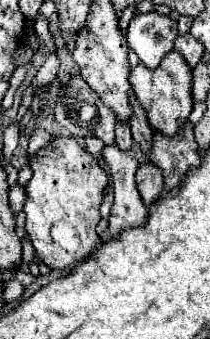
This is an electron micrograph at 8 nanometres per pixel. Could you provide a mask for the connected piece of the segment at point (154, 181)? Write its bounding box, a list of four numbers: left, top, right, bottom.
[136,162,164,206]

